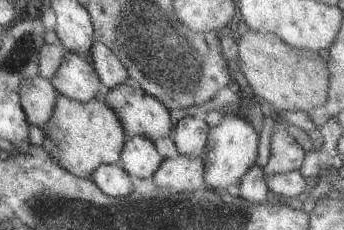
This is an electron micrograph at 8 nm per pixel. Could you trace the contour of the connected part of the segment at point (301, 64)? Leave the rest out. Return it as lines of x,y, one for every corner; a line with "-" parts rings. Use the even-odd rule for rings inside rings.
248,29
236,43
236,64
243,74
253,97
265,108
274,112
303,111
321,106
326,99
328,89
328,70
317,51
298,49
284,43
277,35
258,33

